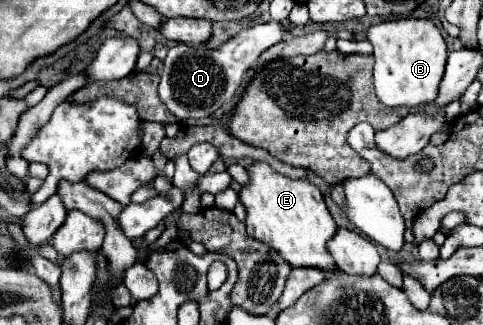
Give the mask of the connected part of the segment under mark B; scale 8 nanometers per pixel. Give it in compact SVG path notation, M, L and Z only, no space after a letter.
M429 19L383 21L369 27L367 39L375 47L375 95L383 105L391 109L417 107L437 99L447 63L447 45L435 23Z

